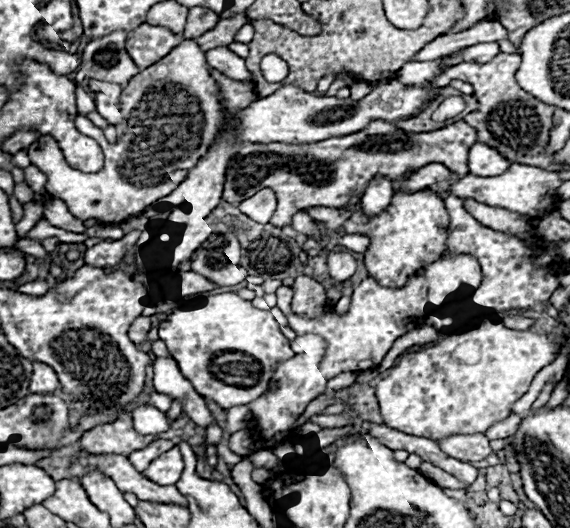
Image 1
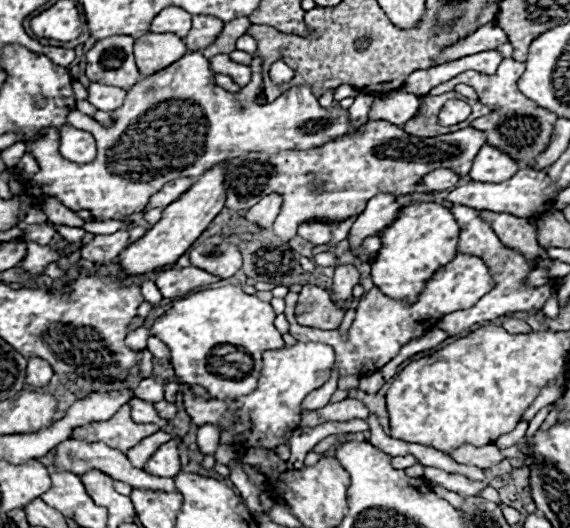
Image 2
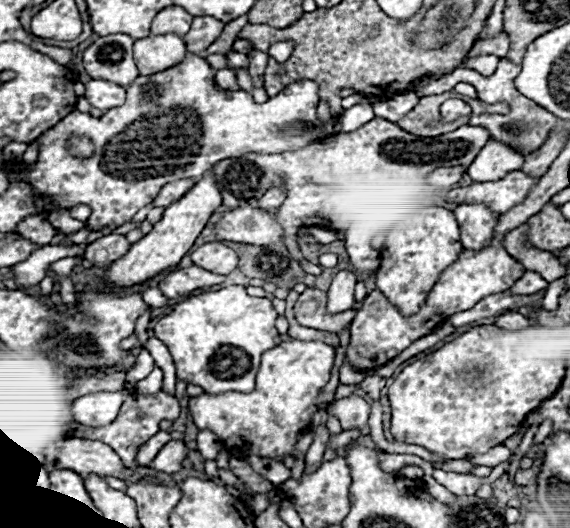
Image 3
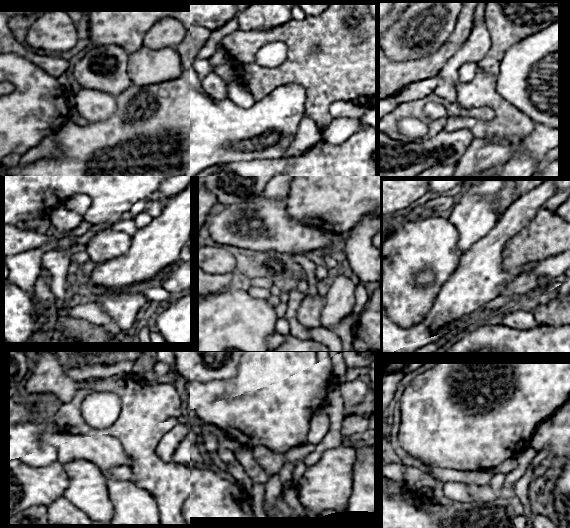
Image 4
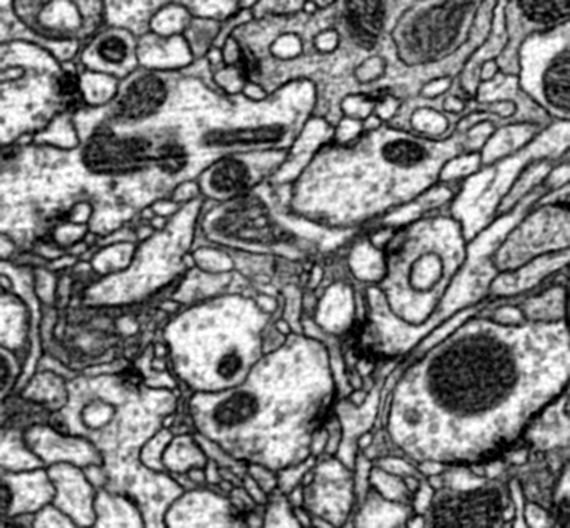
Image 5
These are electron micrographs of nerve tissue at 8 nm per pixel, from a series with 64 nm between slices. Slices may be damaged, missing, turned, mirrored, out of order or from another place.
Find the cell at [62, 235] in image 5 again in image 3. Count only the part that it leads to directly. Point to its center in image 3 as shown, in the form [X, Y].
[61, 220]

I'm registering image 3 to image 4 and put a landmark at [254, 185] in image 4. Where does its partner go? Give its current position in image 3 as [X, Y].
[253, 184]

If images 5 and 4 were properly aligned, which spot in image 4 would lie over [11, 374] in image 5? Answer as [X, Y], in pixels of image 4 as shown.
[14, 372]

